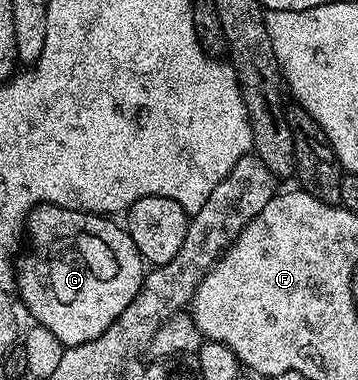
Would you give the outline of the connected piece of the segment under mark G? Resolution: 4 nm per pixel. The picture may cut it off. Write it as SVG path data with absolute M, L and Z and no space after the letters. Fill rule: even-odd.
M39 203L26 214L24 222L24 245L26 254L16 261L16 293L22 296L28 312L37 324L48 327L64 347L88 343L104 331L136 299L144 276L144 258L130 234L117 220L81 208L66 209L65 204Z

